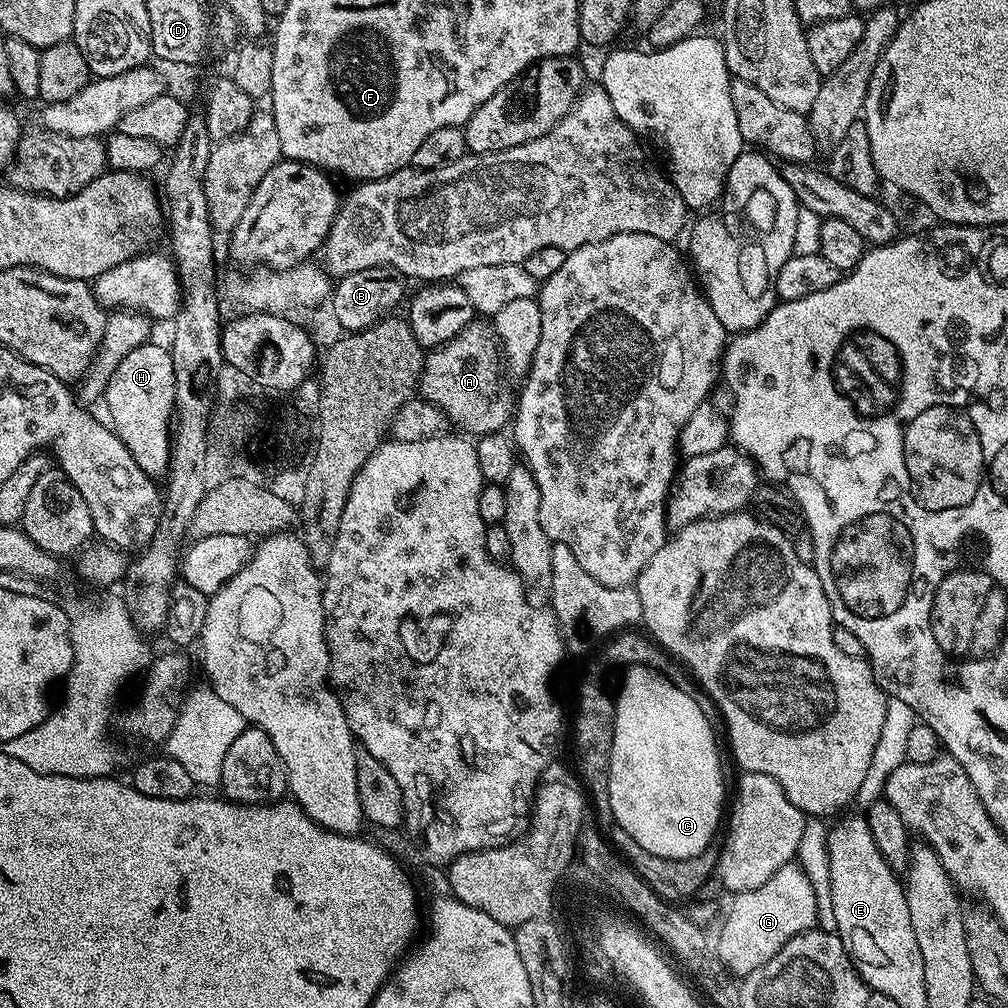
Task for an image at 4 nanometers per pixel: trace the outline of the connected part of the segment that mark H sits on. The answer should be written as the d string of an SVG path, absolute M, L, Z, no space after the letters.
M155 342L130 350L118 370L110 378L102 397L102 404L108 407L107 419L117 438L130 450L134 462L142 466L147 476L160 478L167 473L168 460L172 456L170 425L174 420L176 387L174 386L174 362L172 353Z

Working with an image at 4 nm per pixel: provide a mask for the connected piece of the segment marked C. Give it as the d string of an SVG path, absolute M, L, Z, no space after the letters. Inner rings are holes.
M634 664L625 672L628 673L620 684L620 693L617 691L614 696L612 761L608 771L612 816L642 850L658 858L689 860L705 855L726 812L724 772L720 769L716 732L699 702L678 685L671 684L663 671L647 664Z

